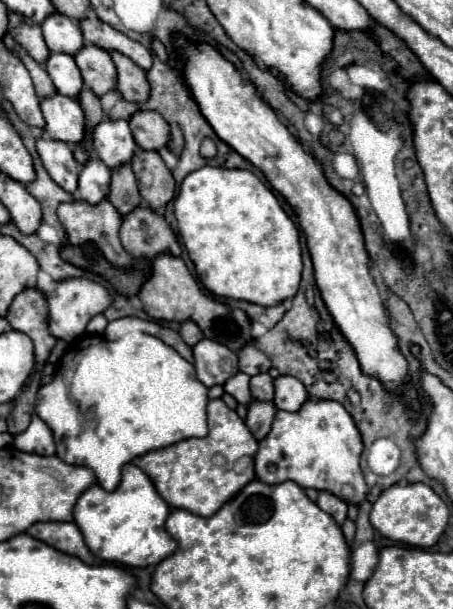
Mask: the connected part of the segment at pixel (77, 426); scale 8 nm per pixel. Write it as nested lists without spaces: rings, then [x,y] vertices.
[[[134,333],[124,335],[116,341],[92,337],[88,347],[84,347],[82,355],[78,357],[72,387],[68,385],[66,389],[66,383],[62,379],[52,379],[50,383],[42,385],[42,389],[38,389],[34,409],[36,415],[54,433],[56,455],[70,465],[82,465],[92,469],[98,483],[106,491],[114,491],[120,483],[122,465],[130,463],[134,457],[174,445],[190,437],[206,437],[206,405],[208,389],[196,379],[194,367],[158,337]]]

